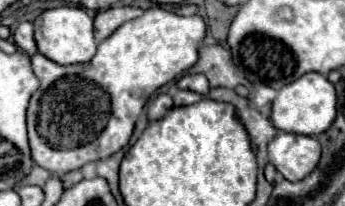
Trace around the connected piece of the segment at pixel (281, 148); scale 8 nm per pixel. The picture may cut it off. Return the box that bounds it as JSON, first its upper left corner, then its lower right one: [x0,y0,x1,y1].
[267,132,321,182]

